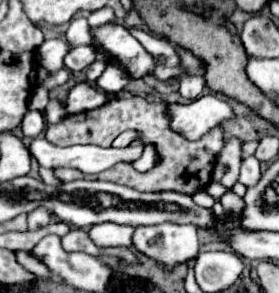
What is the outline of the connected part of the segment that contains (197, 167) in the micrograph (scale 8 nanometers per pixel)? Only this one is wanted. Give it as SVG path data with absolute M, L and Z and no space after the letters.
M141 97L113 99L113 101L107 101L99 109L85 111L85 113L79 113L79 115L67 115L61 123L49 125L45 139L49 143L57 145L57 147L89 145L89 143L109 147L113 143L113 139L127 129L135 129L141 135L143 141L155 145L159 161L155 163L153 169L149 169L145 173L139 173L129 163L117 163L111 169L107 169L103 173L97 173L97 175L83 175L81 171L75 171L75 169L55 169L53 171L55 177L61 183L75 181L75 179L105 179L105 181L113 181L113 183L119 183L119 185L127 185L127 187L137 189L137 191L149 191L149 193L177 191L177 193L187 193L187 195L193 195L193 193L197 193L197 191L201 191L209 185L211 173L213 173L213 167L215 167L215 159L217 159L219 151L223 149L223 131L213 129L205 139L187 141L183 135L175 133L169 127L169 115L167 115L165 103L149 103Z

